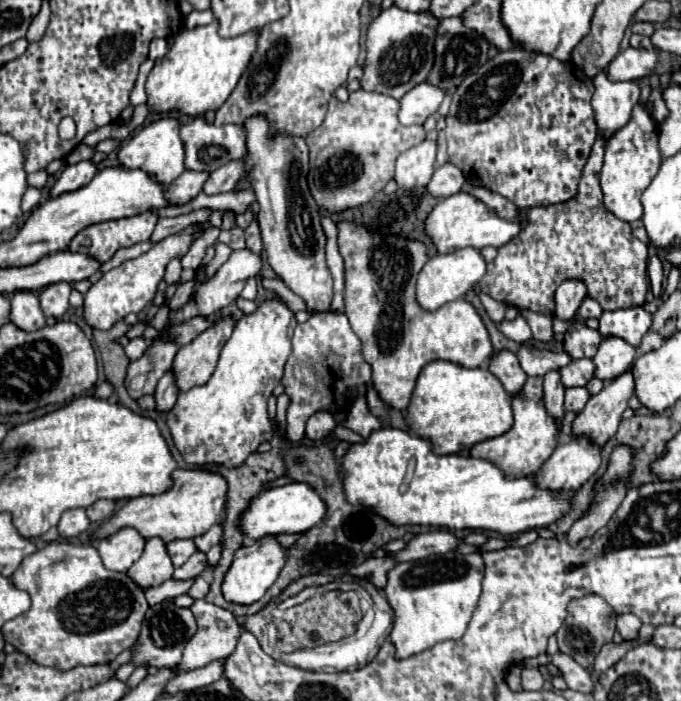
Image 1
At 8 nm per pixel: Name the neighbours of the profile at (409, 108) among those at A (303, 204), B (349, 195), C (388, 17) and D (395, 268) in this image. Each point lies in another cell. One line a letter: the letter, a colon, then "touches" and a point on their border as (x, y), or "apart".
A: apart
B: touches (399, 119)
C: touches (412, 88)
D: apart

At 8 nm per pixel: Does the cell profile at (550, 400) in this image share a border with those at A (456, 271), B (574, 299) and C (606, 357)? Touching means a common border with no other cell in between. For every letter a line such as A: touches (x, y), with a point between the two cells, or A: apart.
A: apart
B: apart
C: apart

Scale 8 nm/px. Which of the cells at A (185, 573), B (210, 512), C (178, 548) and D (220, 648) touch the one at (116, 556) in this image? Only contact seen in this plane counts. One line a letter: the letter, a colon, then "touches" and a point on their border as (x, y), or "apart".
A: apart
B: touches (120, 530)
C: apart
D: apart

